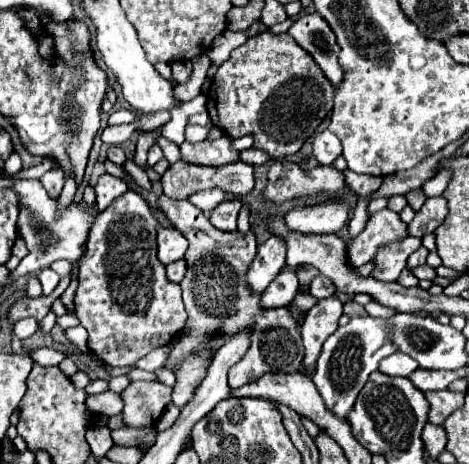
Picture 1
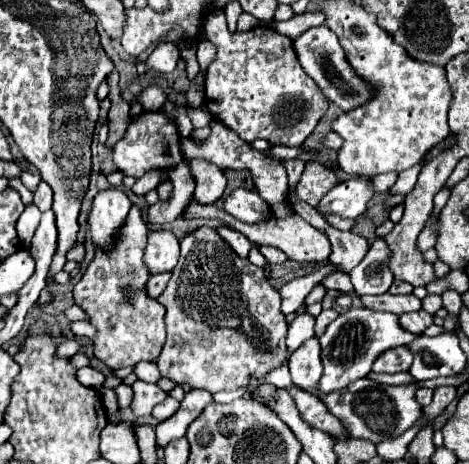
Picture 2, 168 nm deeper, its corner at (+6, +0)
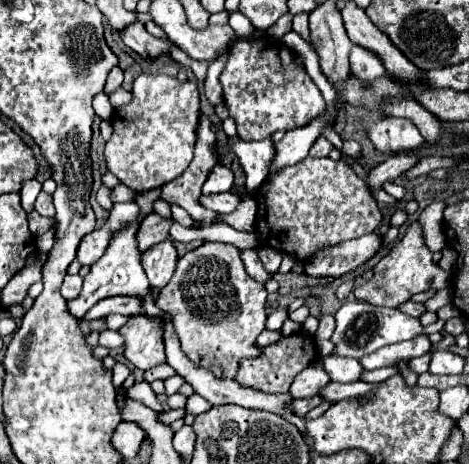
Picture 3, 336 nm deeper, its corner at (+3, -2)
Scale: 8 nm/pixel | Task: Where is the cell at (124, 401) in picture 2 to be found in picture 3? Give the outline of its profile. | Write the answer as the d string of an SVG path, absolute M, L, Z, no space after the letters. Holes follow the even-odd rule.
M136 382L132 388L128 388L128 396L132 396L132 400L140 400L144 406L154 408L156 412L162 412L162 406L156 400L156 394L152 394L152 388L146 382Z

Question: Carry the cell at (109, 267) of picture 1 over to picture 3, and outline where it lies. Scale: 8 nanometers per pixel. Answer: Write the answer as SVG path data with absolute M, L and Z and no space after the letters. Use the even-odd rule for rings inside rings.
M136 314L118 332L124 336L124 358L134 368L148 370L166 360L162 318Z

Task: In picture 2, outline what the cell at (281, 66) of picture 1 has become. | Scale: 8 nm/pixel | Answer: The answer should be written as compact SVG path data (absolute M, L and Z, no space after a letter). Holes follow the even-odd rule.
M223 10L205 16L203 30L217 46L217 58L207 68L205 104L215 120L235 130L245 142L265 138L271 144L301 146L327 112L327 98L301 70L293 40L269 26L229 32Z

